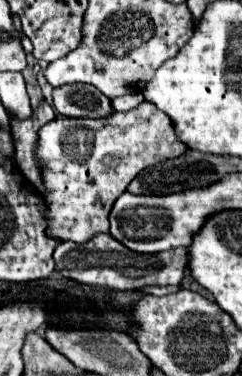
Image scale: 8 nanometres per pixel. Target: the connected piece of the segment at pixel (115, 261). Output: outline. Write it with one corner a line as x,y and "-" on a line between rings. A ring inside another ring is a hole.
96,234
86,244
60,242
54,250
54,260
56,260
56,270
64,278
72,278
80,284
90,284
110,290
138,290
142,286
156,286
154,288
156,296
178,292
182,286
168,286
168,284
180,284
184,278
184,270
188,268
186,248
174,248
158,254
138,254
126,250
110,234

